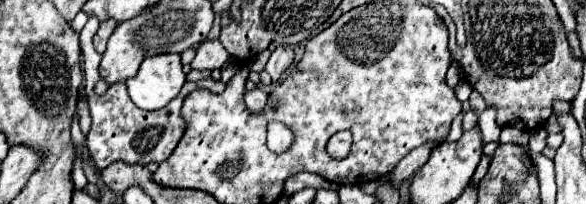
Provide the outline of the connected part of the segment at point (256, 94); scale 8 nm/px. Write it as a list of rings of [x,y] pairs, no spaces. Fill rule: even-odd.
[[[256,87],[256,89],[252,89],[252,91],[246,91],[246,105],[248,105],[248,109],[252,111],[252,113],[260,113],[262,109],[264,109],[264,105],[266,105],[266,99],[268,99],[268,93],[266,91],[262,91],[260,87]]]

